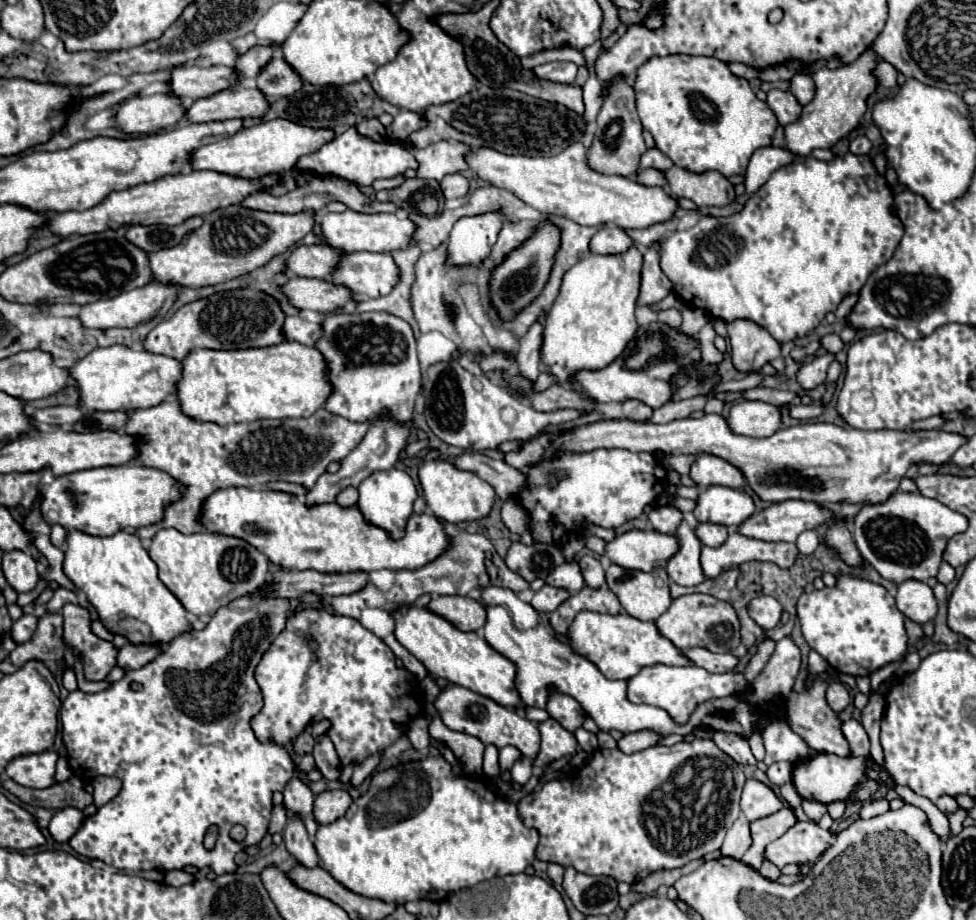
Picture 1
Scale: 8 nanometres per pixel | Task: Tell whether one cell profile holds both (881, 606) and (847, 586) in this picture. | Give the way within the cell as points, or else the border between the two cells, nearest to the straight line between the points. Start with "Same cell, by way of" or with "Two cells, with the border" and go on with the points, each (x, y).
Same cell, by way of (857, 584)

